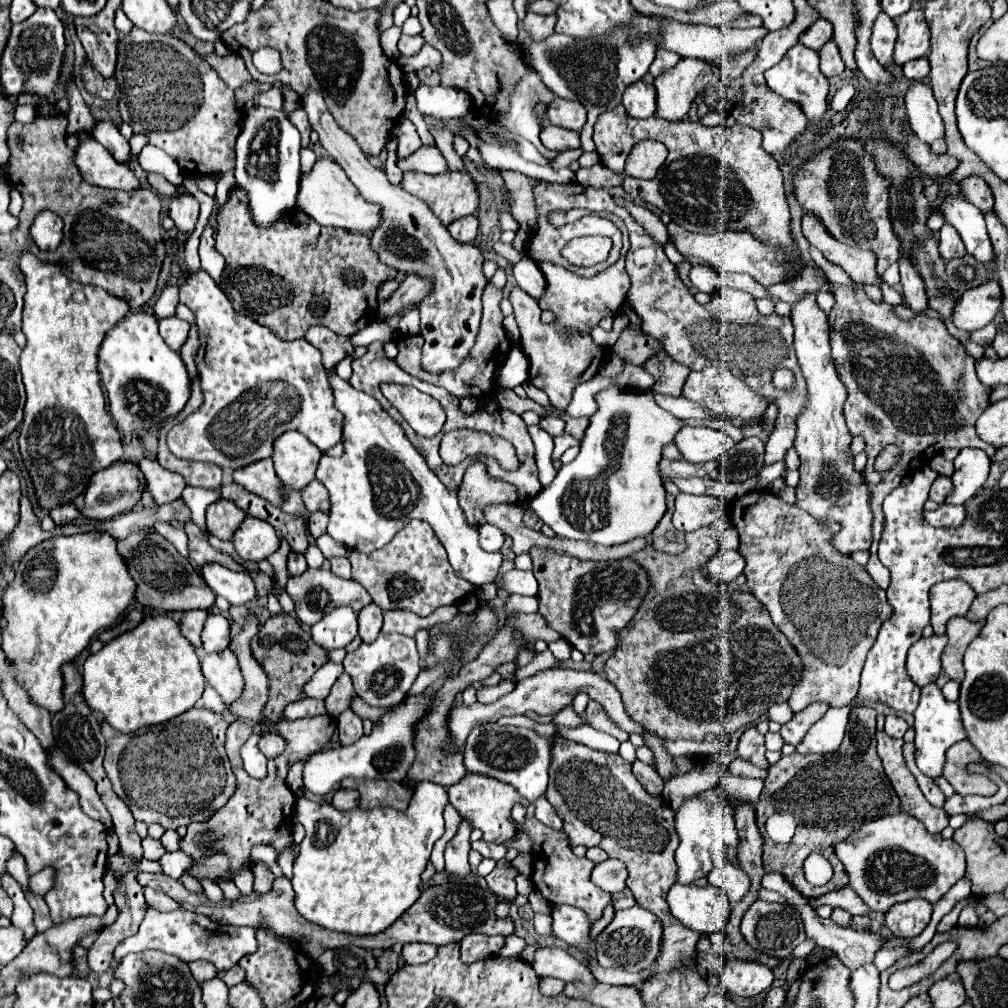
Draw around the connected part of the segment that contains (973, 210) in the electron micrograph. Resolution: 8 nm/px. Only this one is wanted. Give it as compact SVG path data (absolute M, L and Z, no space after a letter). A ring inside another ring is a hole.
M948 199L944 203L944 215L950 225L956 227L960 233L966 251L974 257L980 259L988 267L988 281L994 281L994 273L990 271L990 263L994 259L994 249L986 233L986 223L984 215L978 207L968 203L966 199Z

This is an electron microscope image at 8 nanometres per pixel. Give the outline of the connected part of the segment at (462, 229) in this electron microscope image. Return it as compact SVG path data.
M468 215L462 219L456 219L452 225L448 225L450 235L460 241L460 243L470 243L476 239L476 231L478 231L478 219L476 215Z

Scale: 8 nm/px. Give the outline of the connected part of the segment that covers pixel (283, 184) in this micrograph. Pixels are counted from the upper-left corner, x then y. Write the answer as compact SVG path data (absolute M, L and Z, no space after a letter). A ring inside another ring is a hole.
M254 105L246 109L242 133L236 141L236 185L248 195L248 209L258 227L272 227L280 215L296 205L300 187L300 133L276 109Z

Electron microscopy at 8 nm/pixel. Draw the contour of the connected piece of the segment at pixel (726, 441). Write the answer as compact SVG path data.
M684 427L676 435L676 447L686 461L706 463L724 455L730 447L734 447L734 441L726 433L708 427Z

